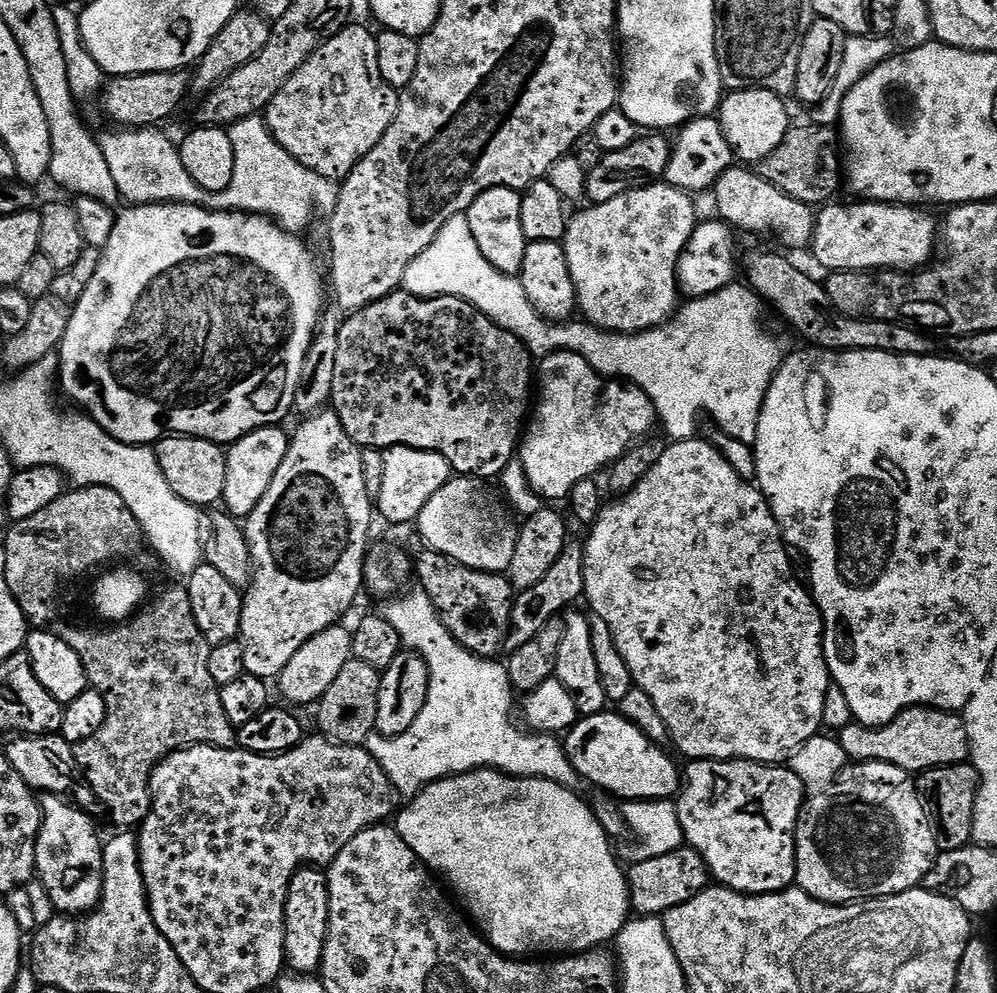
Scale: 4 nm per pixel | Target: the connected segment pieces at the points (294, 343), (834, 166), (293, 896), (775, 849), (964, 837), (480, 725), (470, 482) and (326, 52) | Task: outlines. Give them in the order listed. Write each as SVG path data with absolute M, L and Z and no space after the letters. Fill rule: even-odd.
M137 204L128 206L124 213L116 216L114 226L110 230L110 238L103 246L100 253L100 261L97 269L94 270L94 278L90 278L90 286L86 286L86 294L82 294L82 298L71 309L68 325L66 326L66 334L62 338L58 349L58 384L64 387L64 392L77 404L77 409L83 410L87 415L91 416L94 422L98 422L98 426L102 426L109 432L115 440L121 440L123 444L139 444L141 446L155 445L161 436L167 436L172 433L181 436L197 436L203 440L213 440L215 444L221 446L231 446L237 440L241 440L246 434L250 434L259 428L267 428L275 425L276 411L280 408L280 403L285 403L286 397L291 393L292 387L296 385L298 374L302 370L302 362L304 356L308 353L308 347L311 344L312 337L318 326L320 318L320 300L318 296L322 295L324 290L320 286L319 274L316 273L316 260L312 257L312 252L306 245L300 241L299 235L284 231L275 220L269 220L267 216L255 216L252 212L218 212L211 208L202 208L198 204Z
M811 122L800 124L797 128L796 125L789 127L786 138L782 138L782 146L778 146L778 150L774 150L772 154L758 161L758 171L761 178L770 182L778 190L782 190L782 194L786 194L798 202L809 206L827 205L835 197L832 195L836 192L836 179L839 181L842 176L842 160L838 152L836 156L835 150L832 149L832 136L834 140L834 132L831 127Z
M305 866L288 884L284 903L284 959L296 974L312 974L319 969L328 925L328 878L319 867Z
M694 760L683 769L682 783L674 803L676 819L684 832L687 847L692 848L706 862L711 879L717 885L731 888L733 892L743 892L750 896L764 896L768 892L783 892L793 887L796 878L796 823L800 820L800 810L806 803L806 786L798 778L798 774L788 766L771 764L755 764L752 760Z
M970 762L945 764L943 768L928 768L915 777L916 788L924 799L932 826L936 830L936 846L940 852L969 847L972 838L972 811L976 805L976 791L980 776Z
M409 591L399 598L387 601L388 609L382 612L385 620L398 630L400 643L405 649L417 652L428 664L428 697L426 706L422 706L422 714L414 718L414 726L401 736L387 738L373 734L368 737L366 747L392 783L393 789L404 798L411 798L425 784L443 780L446 776L454 776L457 772L473 772L476 768L494 768L497 772L505 772L507 776L529 776L539 780L554 780L564 788L573 790L581 787L582 781L574 766L568 761L565 745L560 744L555 735L533 734L523 727L516 728L512 721L512 696L514 689L508 680L508 669L503 663L495 664L492 658L481 658L477 653L469 652L446 630L440 621L436 609L426 606L423 591Z
M453 478L449 480L422 510L418 527L420 536L429 544L433 553L446 556L457 564L473 568L481 574L507 573L514 558L515 539L488 540L499 530L500 508L492 496L476 478Z
M355 22L349 23L341 32L334 34L325 40L320 47L316 48L310 54L310 58L306 58L306 62L302 62L299 70L291 76L282 86L282 90L278 90L278 94L268 103L266 109L266 123L268 129L271 130L273 138L277 140L285 148L286 151L293 156L302 166L306 166L312 172L317 172L320 176L325 176L327 180L335 180L342 182L354 170L354 166L366 154L370 154L370 150L374 150L374 146L378 146L378 142L382 138L382 134L386 134L386 130L390 126L390 122L394 122L394 114L396 113L396 102L398 99L397 89L389 86L388 83L378 74L378 58L376 57L376 37L370 31L367 32L360 24Z

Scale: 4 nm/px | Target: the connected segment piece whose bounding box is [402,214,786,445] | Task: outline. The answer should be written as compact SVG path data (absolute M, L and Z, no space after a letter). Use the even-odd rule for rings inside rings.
M464 214L447 220L434 242L430 242L430 246L426 246L426 250L422 250L422 254L418 254L418 258L414 258L414 262L406 266L402 288L411 296L462 298L505 332L518 337L533 357L543 358L549 352L577 352L586 358L586 362L590 362L592 369L599 372L601 377L625 376L620 378L629 384L638 385L648 395L650 402L656 407L659 423L662 428L664 424L673 441L693 439L697 435L696 415L699 412L709 412L723 435L738 438L738 442L755 445L758 418L764 399L772 385L772 379L776 377L776 371L786 359L786 352L780 349L779 342L760 325L760 297L740 282L730 283L709 296L688 300L685 308L683 305L671 320L645 332L606 332L587 322L572 324L573 322L546 320L530 306L530 300L526 298L526 292L522 290L517 277L494 270L494 266L490 266L490 262L482 258L482 250L478 250L478 242L474 242L474 234L470 234L468 218Z

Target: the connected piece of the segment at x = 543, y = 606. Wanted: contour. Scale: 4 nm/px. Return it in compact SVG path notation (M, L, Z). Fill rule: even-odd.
M575 542L569 543L567 545L566 551L558 558L558 562L554 562L554 566L550 566L550 574L546 574L546 578L542 578L542 582L538 582L534 586L530 586L524 592L519 593L512 601L512 607L510 609L510 627L503 637L502 644L505 644L505 649L511 650L513 648L517 648L518 646L523 646L525 642L530 642L530 638L534 638L534 634L538 634L538 630L542 630L542 626L546 626L546 622L550 622L551 620L557 619L565 610L571 609L573 607L572 604L577 599L578 601L584 595L584 549L581 547L579 543L575 544Z

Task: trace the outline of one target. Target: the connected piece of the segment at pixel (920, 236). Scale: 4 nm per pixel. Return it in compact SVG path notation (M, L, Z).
M856 202L829 203L815 213L810 252L822 267L833 272L919 270L933 259L938 248L938 224L916 206Z

